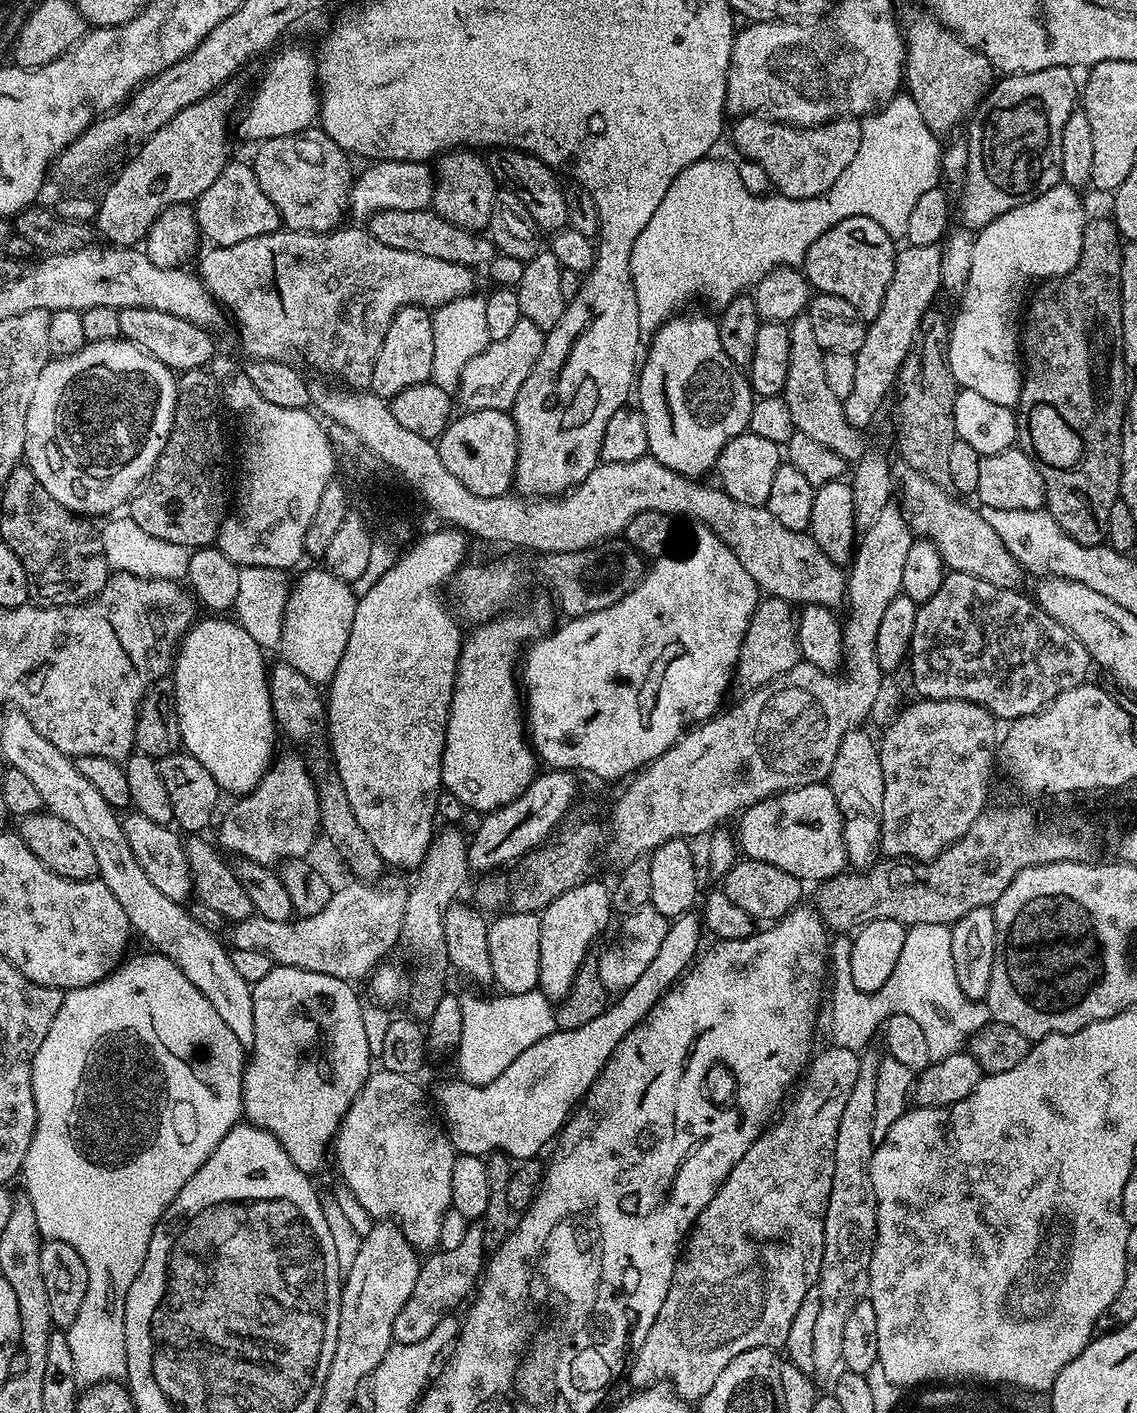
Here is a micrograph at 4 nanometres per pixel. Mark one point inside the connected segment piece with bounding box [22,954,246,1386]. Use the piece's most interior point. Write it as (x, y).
(138, 1079)

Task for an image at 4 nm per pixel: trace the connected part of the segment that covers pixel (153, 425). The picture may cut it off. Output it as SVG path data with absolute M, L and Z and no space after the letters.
M117 338L114 340L94 340L83 345L77 352L72 352L69 356L57 355L49 359L48 365L38 374L38 386L34 386L34 398L30 398L30 410L26 410L26 442L24 443L24 460L26 466L46 486L46 494L54 498L62 506L66 506L70 511L85 518L100 516L103 512L115 513L115 508L120 508L129 503L136 495L138 489L148 479L152 473L152 467L158 462L158 458L163 454L166 442L170 434L176 428L176 397L178 395L178 376L172 369L167 368L158 358L154 358L146 350L142 350L136 344L131 344L129 340Z

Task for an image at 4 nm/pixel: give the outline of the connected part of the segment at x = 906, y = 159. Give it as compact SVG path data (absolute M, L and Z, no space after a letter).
M898 94L882 108L863 117L860 129L862 142L858 142L858 154L846 170L821 196L814 198L790 198L779 194L755 196L745 187L739 177L737 165L728 160L712 160L705 158L686 166L674 182L670 182L670 190L666 190L666 198L658 202L658 210L646 222L642 234L633 242L630 250L630 274L634 282L634 298L638 298L638 330L641 337L651 338L673 316L685 307L691 296L699 292L708 295L710 303L716 310L723 310L735 296L755 289L762 278L775 268L803 265L806 250L826 234L838 222L855 216L874 218L886 234L897 242L903 241L910 226L910 213L926 190L937 187L941 183L940 153L941 137L926 126L918 106L914 106L912 97Z

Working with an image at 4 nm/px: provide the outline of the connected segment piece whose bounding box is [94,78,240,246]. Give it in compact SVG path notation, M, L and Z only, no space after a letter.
M233 78L223 84L216 92L210 93L206 98L194 102L194 106L186 106L186 110L178 110L166 126L143 141L135 149L132 161L116 176L116 181L109 186L98 200L94 228L97 233L105 236L107 243L112 246L136 246L141 243L151 230L152 223L167 208L176 205L191 205L202 195L218 174L230 163L228 156L228 119L240 100L239 79Z

